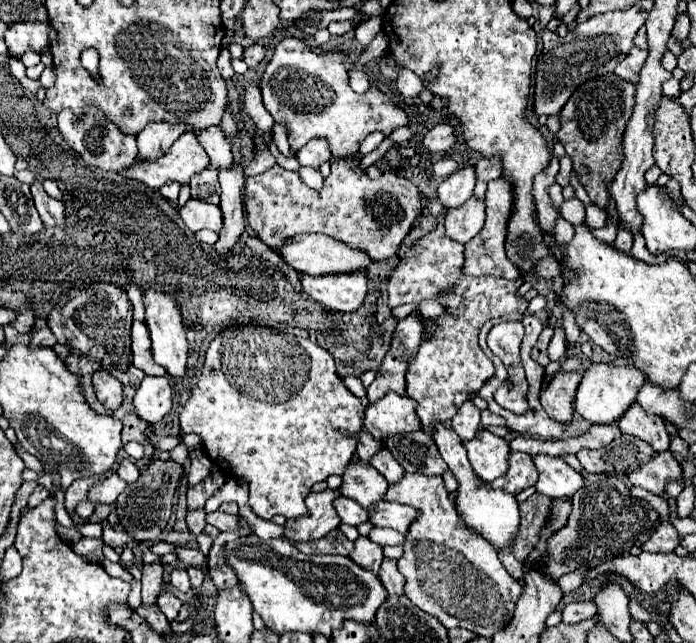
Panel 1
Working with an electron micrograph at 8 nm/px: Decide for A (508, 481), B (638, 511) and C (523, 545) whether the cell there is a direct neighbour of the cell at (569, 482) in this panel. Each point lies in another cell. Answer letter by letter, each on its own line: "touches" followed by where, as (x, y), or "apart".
A: touches (535, 470)
B: touches (579, 487)
C: touches (543, 494)

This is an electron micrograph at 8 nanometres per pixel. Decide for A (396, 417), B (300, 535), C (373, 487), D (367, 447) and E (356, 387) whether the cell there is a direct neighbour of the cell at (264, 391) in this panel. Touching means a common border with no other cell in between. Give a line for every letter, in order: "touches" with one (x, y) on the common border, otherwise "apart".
A: touches (363, 415)
B: touches (305, 509)
C: touches (346, 466)
D: touches (357, 440)
E: touches (351, 391)

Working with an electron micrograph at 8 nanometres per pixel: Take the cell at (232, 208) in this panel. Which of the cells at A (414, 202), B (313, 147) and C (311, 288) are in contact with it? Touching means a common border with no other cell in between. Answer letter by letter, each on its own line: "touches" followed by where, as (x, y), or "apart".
A: touches (243, 207)
B: apart
C: apart

